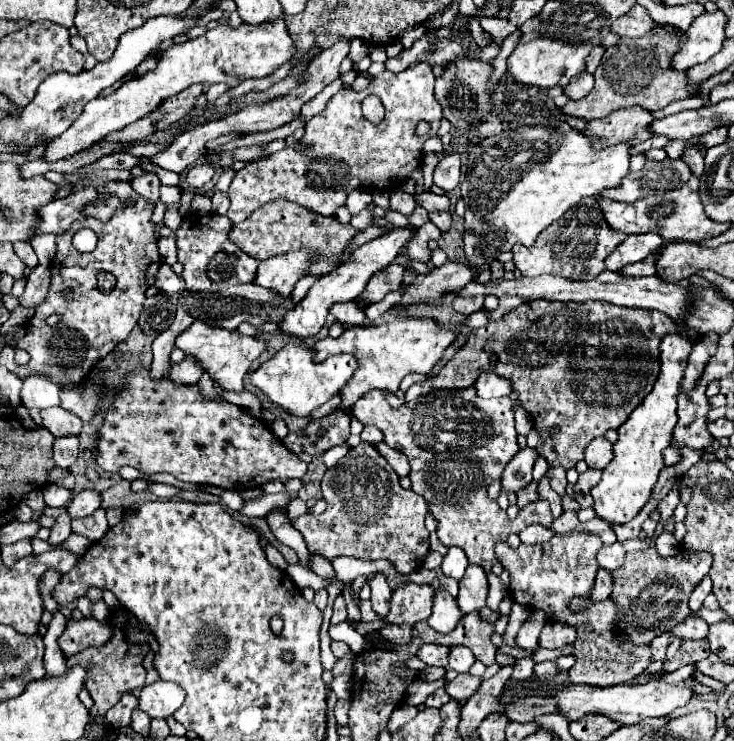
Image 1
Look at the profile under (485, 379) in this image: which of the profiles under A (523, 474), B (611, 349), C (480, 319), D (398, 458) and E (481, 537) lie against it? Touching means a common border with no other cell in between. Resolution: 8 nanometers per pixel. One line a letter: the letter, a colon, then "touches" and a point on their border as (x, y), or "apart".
A: apart
B: touches (496, 374)
C: apart
D: apart
E: touches (489, 398)

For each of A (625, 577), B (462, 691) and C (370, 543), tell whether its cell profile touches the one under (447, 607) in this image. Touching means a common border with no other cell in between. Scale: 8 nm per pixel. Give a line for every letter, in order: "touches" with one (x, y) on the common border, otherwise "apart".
A: apart
B: apart
C: apart

